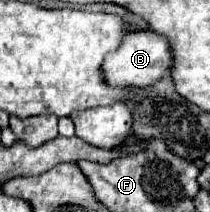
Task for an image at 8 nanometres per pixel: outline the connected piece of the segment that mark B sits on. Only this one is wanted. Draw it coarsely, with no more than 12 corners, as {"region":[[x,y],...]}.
{"region":[[129,32],[105,56],[113,88],[145,88],[171,70],[169,40]]}

